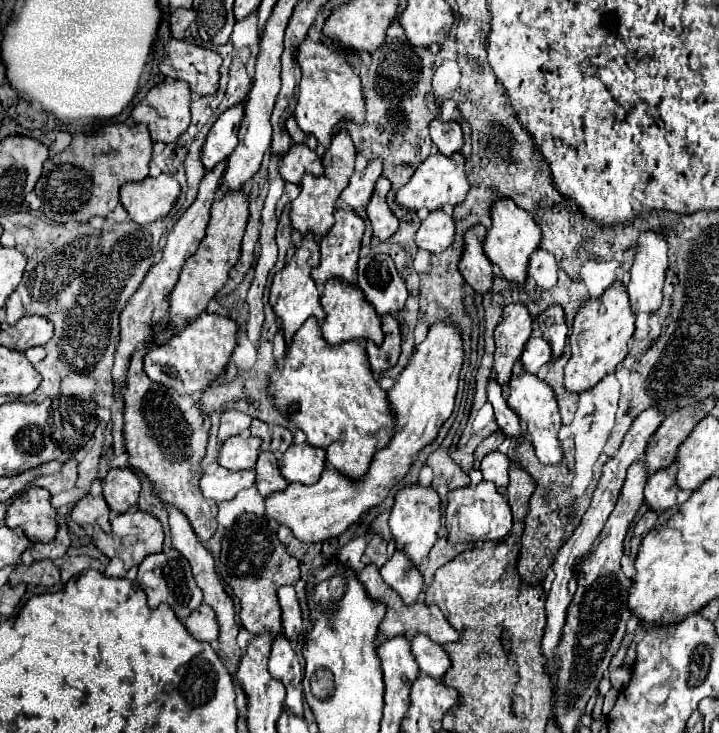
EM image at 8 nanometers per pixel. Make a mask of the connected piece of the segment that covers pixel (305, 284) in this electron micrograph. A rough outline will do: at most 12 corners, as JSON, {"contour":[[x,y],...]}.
{"contour":[[314,236],[274,276],[270,306],[286,344],[310,316],[326,318],[310,276]]}

